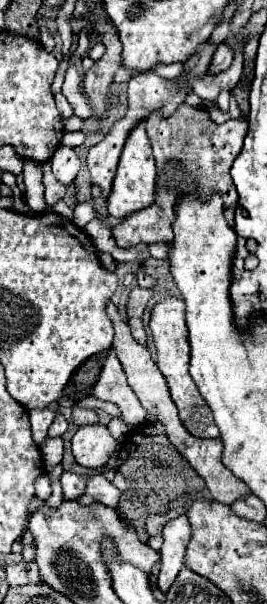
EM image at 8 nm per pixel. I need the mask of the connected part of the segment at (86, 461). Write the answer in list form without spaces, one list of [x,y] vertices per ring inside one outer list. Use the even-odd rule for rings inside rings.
[[[101,423],[79,427],[71,443],[71,453],[75,461],[87,469],[97,469],[105,465],[117,447],[117,441],[109,433],[107,425]]]

